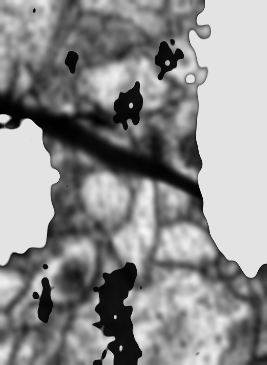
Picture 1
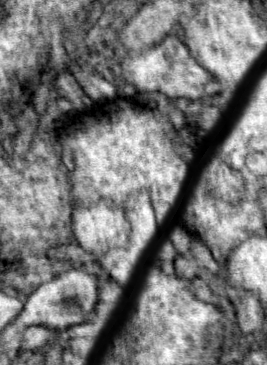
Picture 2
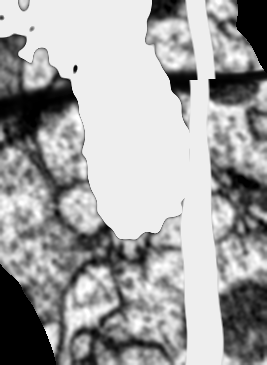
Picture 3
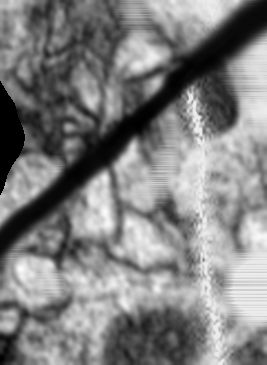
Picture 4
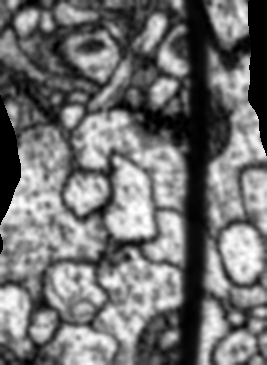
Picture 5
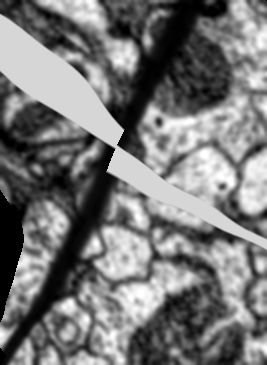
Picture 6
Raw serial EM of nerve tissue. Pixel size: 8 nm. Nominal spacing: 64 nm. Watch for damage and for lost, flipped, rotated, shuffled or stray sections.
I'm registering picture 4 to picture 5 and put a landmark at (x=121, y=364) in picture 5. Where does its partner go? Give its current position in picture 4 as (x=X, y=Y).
(x=87, y=362)

